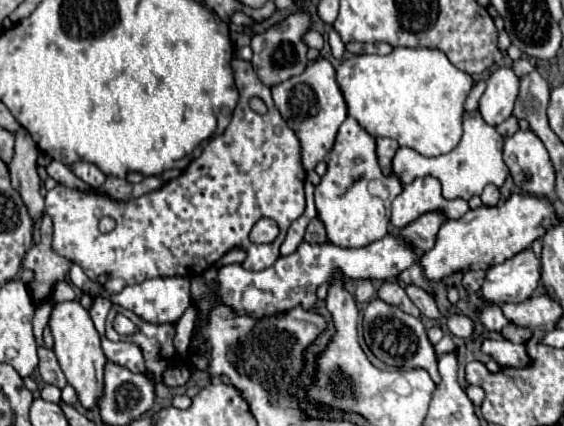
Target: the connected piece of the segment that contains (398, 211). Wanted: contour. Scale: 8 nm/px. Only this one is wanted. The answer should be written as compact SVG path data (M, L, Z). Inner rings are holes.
M425 176L407 184L393 200L391 224L393 228L403 228L425 212L443 212L447 218L461 218L469 209L468 202L461 198L445 200L439 180Z

